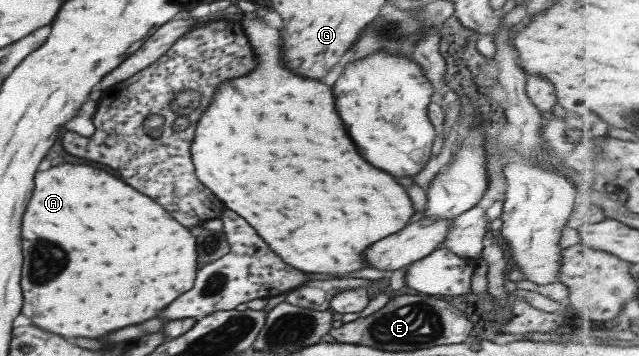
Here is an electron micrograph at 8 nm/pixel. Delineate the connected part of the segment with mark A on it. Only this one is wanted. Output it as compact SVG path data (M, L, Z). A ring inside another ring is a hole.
M73 163L55 165L47 171L37 171L34 177L35 189L31 193L27 207L25 207L20 224L22 250L22 268L20 271L22 307L20 314L29 319L29 326L41 327L41 329L45 327L47 331L63 335L63 337L89 337L89 339L93 339L93 337L105 335L109 331L121 329L125 325L135 325L135 323L141 323L145 319L155 317L157 311L161 311L165 307L165 303L171 303L177 295L191 289L196 271L199 268L196 265L195 237L183 225L179 225L167 211L163 211L155 201L137 193L135 189L131 189L123 181L115 179L113 175L99 171L99 169L93 169L89 165L73 165Z

